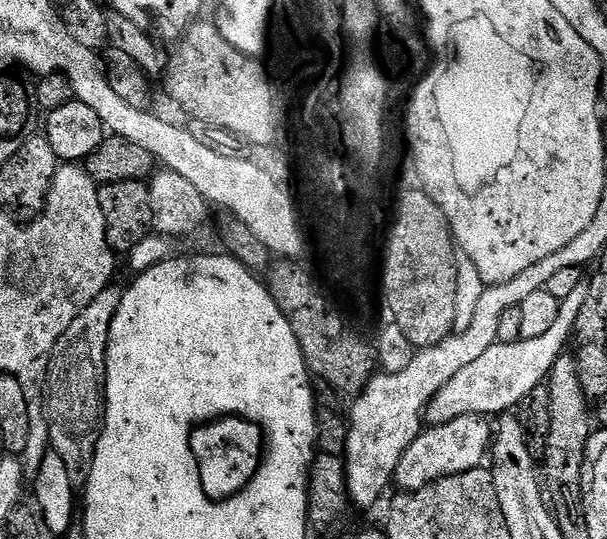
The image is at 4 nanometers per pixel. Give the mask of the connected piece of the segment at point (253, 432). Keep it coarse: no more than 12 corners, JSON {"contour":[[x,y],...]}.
{"contour":[[244,412],[192,420],[186,443],[200,496],[234,506],[272,452]]}

